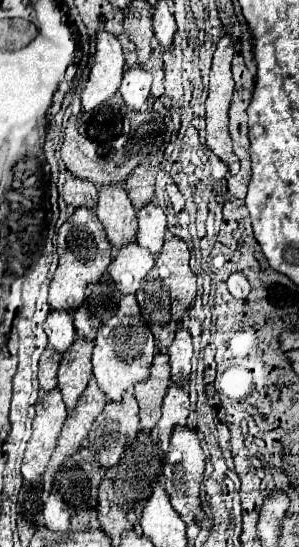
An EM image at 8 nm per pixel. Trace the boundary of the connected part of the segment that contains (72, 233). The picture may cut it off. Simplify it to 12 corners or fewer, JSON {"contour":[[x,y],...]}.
{"contour":[[87,208],[59,228],[53,310],[75,312],[111,264],[111,244]]}

